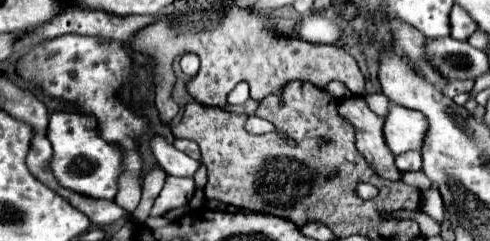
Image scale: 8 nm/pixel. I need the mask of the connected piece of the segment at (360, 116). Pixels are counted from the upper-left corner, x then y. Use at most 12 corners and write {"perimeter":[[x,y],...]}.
{"perimeter":[[361,96],[339,102],[355,146],[383,178],[401,180],[383,118]]}

